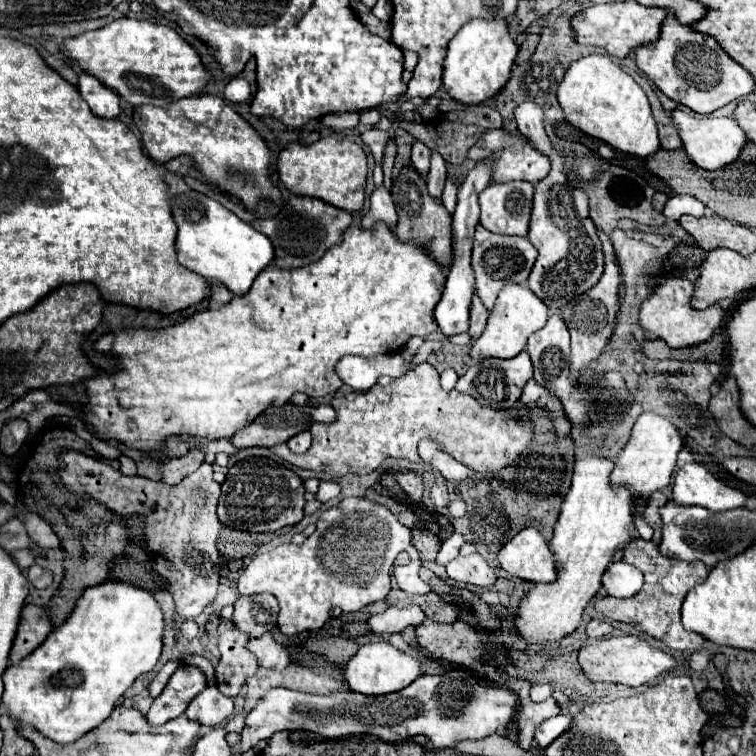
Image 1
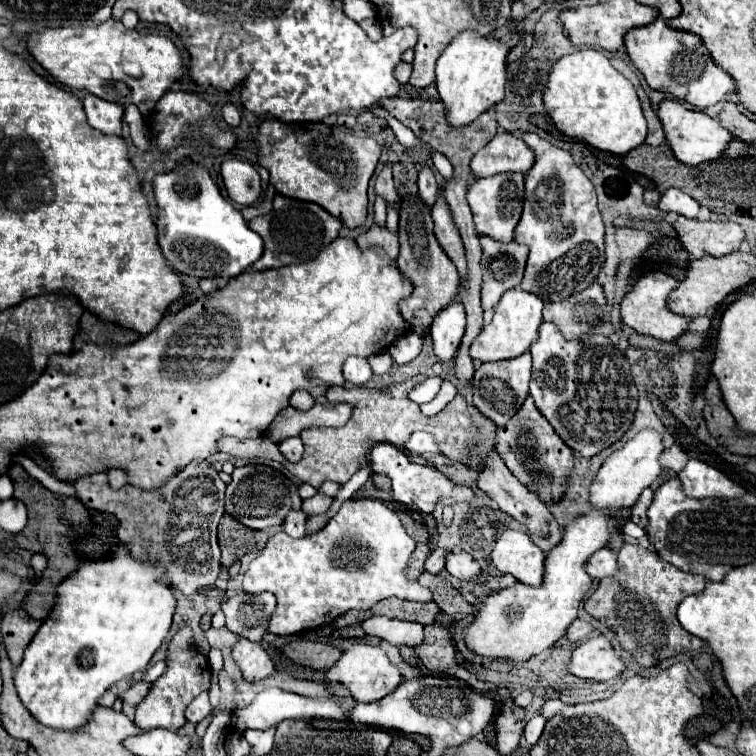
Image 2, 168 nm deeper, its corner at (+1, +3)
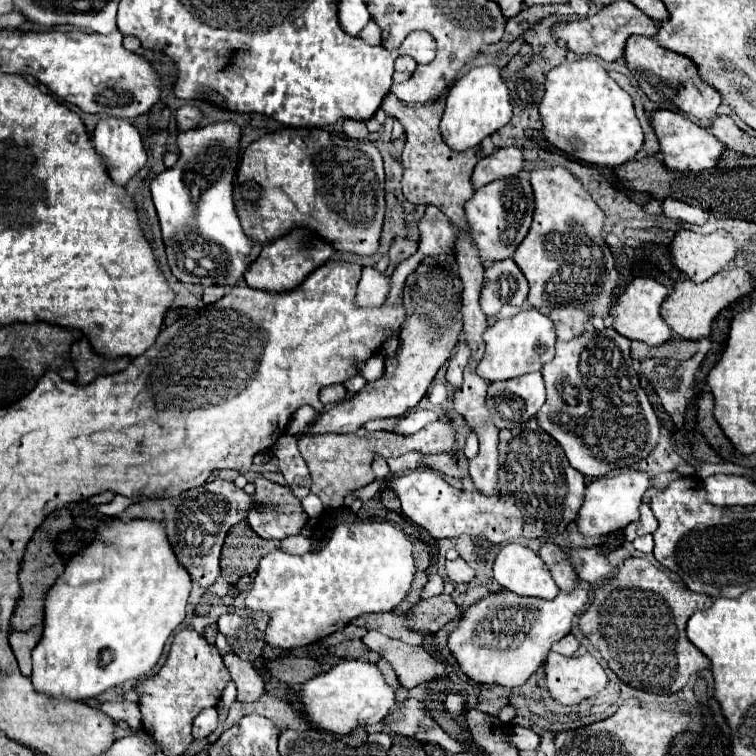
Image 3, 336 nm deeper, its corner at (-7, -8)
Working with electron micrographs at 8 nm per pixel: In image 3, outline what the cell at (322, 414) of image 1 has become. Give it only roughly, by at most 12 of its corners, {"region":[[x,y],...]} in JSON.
{"region":[[420,265],[384,375],[310,433],[404,417],[462,333],[462,283]]}

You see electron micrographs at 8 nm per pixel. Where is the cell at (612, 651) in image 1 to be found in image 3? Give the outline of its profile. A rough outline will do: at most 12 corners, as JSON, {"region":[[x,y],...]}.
{"region":[[550,651],[544,677],[550,697],[578,705],[608,683],[590,653]]}

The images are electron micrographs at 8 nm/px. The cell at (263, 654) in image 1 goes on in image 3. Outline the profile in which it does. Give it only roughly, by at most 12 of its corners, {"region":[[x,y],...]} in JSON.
{"region":[[232,653],[224,655],[238,689],[236,701],[250,703],[264,693],[264,681]]}

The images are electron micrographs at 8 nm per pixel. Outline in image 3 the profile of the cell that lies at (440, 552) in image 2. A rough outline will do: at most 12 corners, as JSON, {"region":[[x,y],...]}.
{"region":[[432,575],[420,599],[436,597],[444,589],[444,579]]}

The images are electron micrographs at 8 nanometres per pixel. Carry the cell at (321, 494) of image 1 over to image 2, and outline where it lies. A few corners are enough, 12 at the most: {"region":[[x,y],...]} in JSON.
{"region":[[320,494],[304,500],[306,516],[322,514],[330,508],[332,498]]}

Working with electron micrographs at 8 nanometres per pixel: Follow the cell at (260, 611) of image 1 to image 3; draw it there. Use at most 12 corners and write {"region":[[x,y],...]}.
{"region":[[222,613],[218,631],[244,661],[260,657],[268,615]]}

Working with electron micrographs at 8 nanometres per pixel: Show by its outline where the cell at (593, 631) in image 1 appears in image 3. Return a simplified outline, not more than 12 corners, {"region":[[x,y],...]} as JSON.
{"region":[[566,635],[552,645],[556,653],[574,655],[580,643],[574,635]]}

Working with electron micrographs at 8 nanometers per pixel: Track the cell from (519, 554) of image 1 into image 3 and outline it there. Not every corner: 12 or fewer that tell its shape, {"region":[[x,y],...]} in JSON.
{"region":[[518,543],[500,549],[494,579],[526,597],[560,591],[544,561]]}

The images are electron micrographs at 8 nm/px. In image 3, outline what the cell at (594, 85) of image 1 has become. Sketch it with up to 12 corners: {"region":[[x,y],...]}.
{"region":[[592,59],[546,75],[546,139],[616,167],[644,135],[630,95]]}

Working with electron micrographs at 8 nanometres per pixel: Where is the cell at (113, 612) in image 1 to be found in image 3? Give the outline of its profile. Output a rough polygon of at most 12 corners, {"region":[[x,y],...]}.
{"region":[[116,517],[46,593],[36,691],[148,675],[192,579]]}

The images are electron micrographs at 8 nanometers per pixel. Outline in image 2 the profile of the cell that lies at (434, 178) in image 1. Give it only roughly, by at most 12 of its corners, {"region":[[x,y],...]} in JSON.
{"region":[[438,190],[432,206],[434,232],[456,264],[460,282],[468,280],[468,260],[452,212]]}

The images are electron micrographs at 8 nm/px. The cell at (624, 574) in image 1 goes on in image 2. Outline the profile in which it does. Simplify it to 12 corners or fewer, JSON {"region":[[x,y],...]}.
{"region":[[604,548],[586,564],[594,580],[620,572],[616,554]]}

